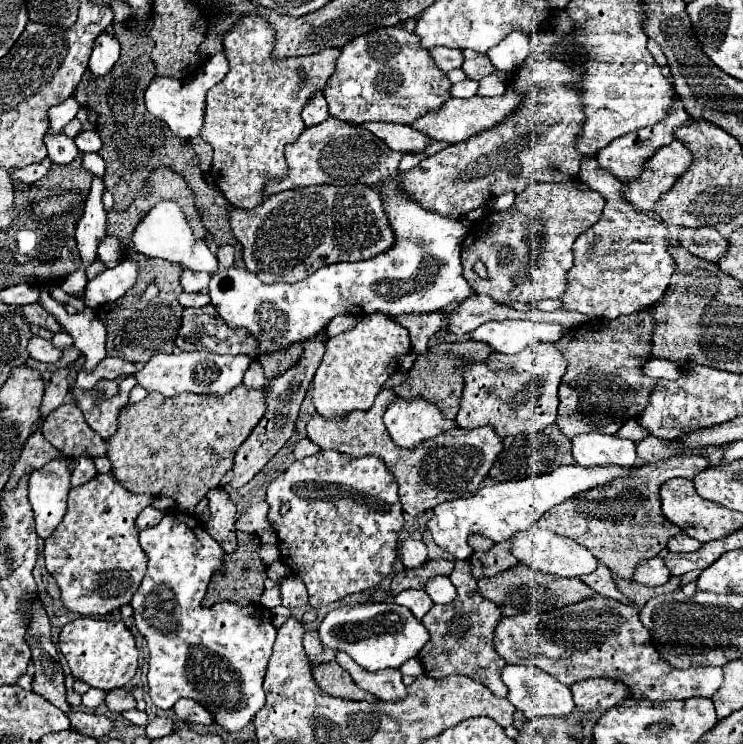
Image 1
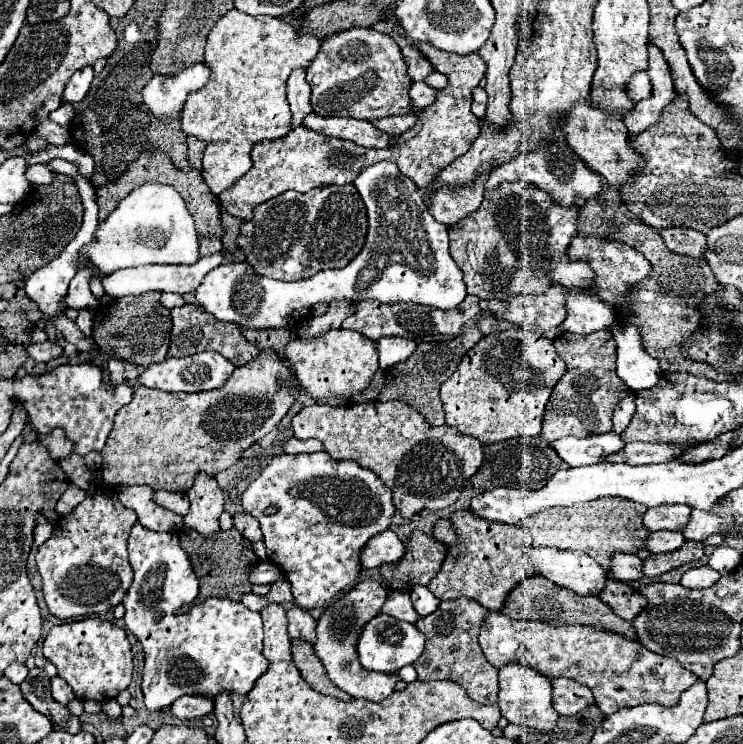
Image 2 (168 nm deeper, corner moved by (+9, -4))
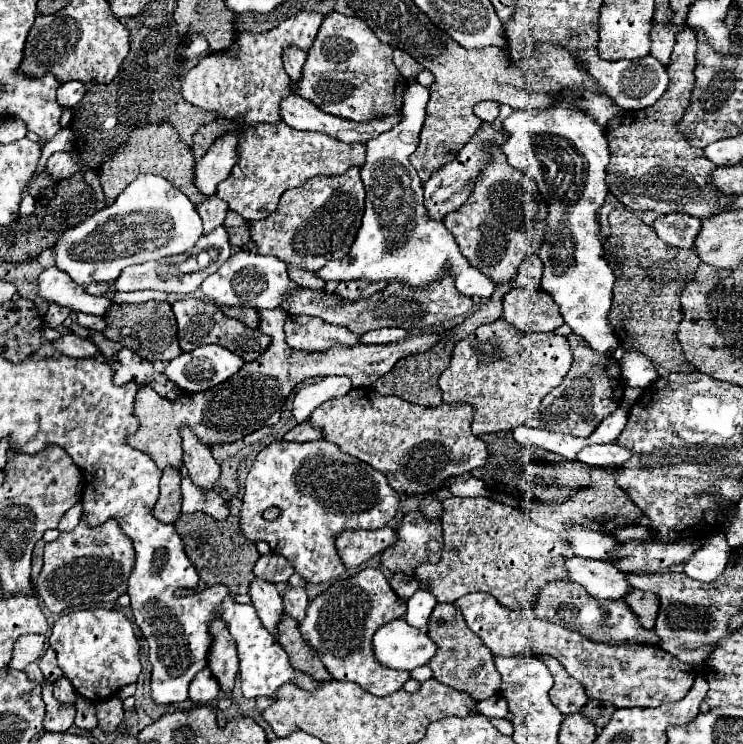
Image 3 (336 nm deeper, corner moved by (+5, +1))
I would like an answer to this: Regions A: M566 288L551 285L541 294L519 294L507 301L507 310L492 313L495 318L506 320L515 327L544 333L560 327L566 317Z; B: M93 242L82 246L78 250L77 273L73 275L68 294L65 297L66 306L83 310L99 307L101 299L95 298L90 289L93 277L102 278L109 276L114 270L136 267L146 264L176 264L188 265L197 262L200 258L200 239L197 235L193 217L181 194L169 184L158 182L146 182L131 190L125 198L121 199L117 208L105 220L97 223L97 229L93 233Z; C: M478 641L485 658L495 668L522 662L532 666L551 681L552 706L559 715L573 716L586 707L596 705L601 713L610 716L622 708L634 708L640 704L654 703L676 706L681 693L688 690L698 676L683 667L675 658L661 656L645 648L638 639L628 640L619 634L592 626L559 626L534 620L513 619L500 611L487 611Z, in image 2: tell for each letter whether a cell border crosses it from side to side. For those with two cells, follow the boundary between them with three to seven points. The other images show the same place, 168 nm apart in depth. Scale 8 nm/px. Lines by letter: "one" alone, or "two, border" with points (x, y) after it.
A: one
B: one
C: two, border (550, 680), (555, 677), (565, 677), (585, 685), (592, 693), (594, 704)

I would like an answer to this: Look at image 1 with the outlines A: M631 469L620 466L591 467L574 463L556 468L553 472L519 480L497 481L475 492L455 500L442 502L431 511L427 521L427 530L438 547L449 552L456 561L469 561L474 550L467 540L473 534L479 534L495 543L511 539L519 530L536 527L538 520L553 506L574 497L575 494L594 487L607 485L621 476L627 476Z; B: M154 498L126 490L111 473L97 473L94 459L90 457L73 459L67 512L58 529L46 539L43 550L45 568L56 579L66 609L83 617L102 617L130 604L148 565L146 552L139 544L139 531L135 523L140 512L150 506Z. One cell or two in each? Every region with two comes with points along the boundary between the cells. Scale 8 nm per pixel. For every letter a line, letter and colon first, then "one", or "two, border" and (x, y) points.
A: one
B: two, border (96, 472), (84, 483), (71, 487)

